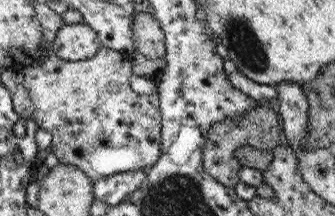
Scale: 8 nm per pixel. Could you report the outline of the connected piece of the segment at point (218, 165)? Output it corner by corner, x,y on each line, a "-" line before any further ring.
258,105
234,118
212,124
208,140
203,145
203,167
206,173
222,185
234,187
240,181
239,170
242,168
234,151
242,145
252,145
258,149
276,153
276,149
281,146
279,137
281,126
278,117
272,109

